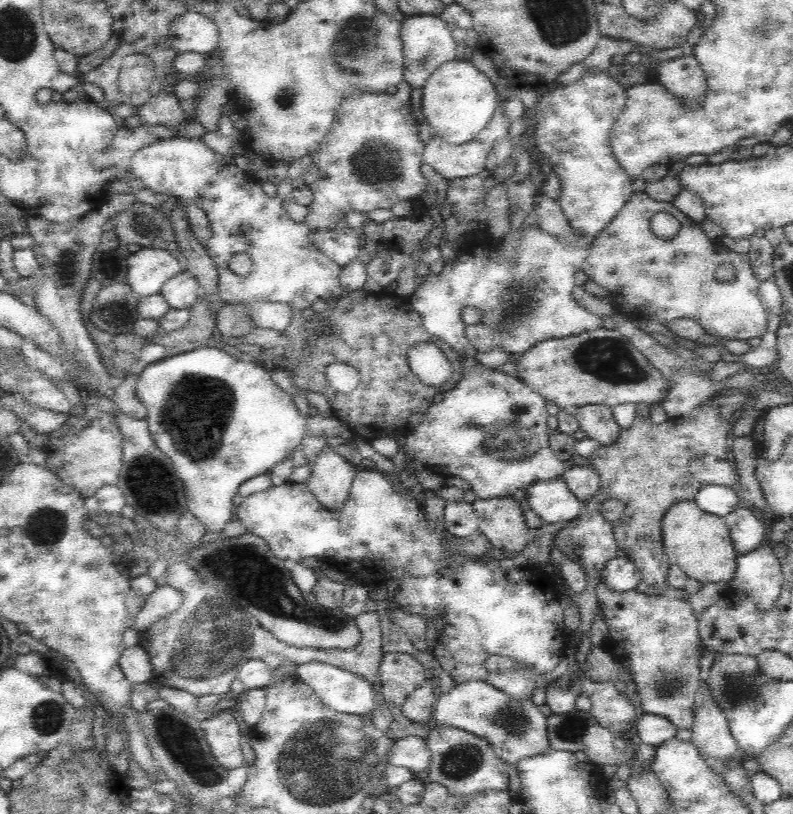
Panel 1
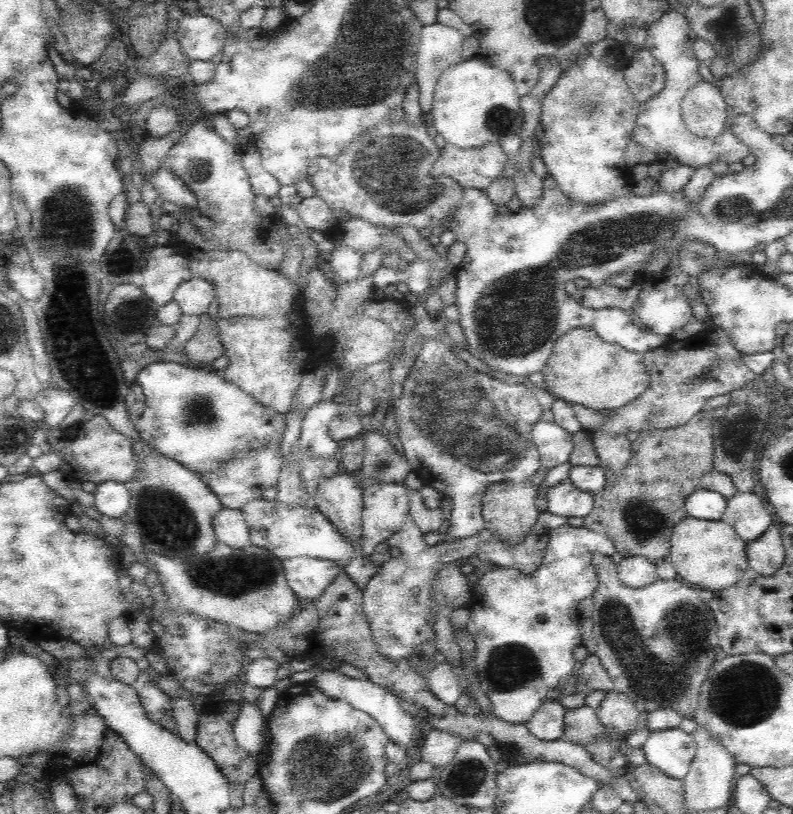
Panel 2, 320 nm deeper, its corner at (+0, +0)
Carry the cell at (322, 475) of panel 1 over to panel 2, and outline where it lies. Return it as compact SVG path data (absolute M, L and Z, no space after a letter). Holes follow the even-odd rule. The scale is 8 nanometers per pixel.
M341 472L325 478L314 492L315 507L338 529L339 534L358 544L362 536L363 488L361 478Z

